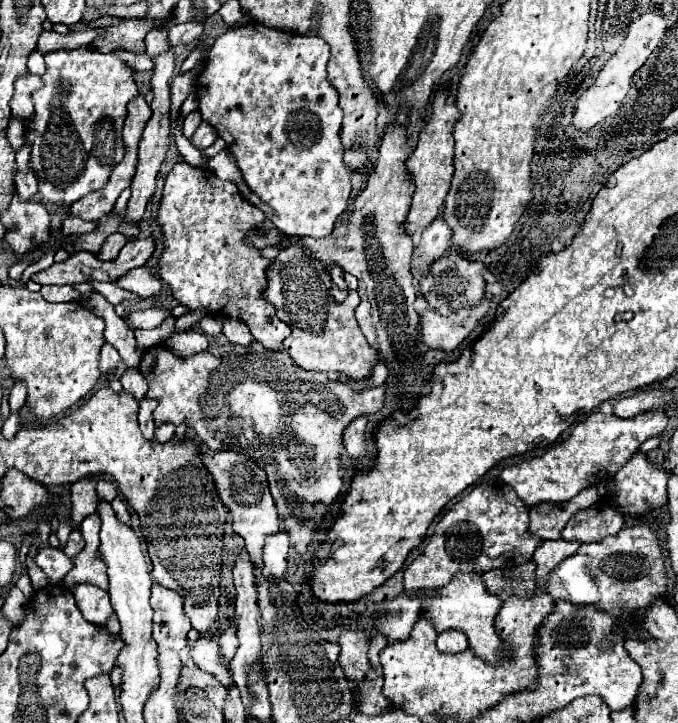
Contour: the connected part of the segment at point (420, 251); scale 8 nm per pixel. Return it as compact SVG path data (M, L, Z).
M440 210L436 220L424 228L420 242L414 248L414 260L412 260L414 284L418 284L422 276L426 276L426 270L430 268L430 260L436 260L438 256L442 256L442 252L452 248L450 236L452 236L452 230L442 220L442 210Z

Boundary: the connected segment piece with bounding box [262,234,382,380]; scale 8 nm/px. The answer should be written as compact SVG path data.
M284 234L274 244L280 246L280 252L266 270L268 284L262 292L262 298L276 308L276 316L292 326L292 334L282 342L282 348L304 370L342 372L352 380L366 378L372 374L372 368L382 362L382 356L370 350L354 318L354 310L360 302L357 291L350 290L344 302L336 302L328 294L332 280L326 274L326 266L314 258L308 248L298 242L288 242L286 238Z

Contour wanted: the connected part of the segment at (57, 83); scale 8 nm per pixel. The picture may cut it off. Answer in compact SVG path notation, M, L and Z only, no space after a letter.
M92 48L56 50L46 56L44 86L34 92L34 120L30 120L24 138L32 142L30 168L38 178L38 192L46 202L72 204L82 196L100 190L112 172L112 168L124 158L122 126L126 120L126 104L138 96L132 68L114 54L102 54Z

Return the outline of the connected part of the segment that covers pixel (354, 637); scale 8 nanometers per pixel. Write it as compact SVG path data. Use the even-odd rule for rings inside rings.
M344 630L340 634L340 646L342 646L340 664L342 664L342 670L344 670L346 678L354 684L364 682L364 676L370 670L370 662L366 658L368 636L364 632Z

